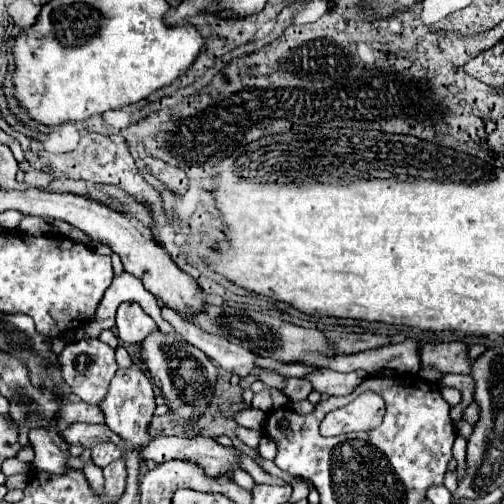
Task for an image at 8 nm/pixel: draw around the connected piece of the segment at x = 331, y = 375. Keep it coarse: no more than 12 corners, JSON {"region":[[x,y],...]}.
{"region":[[315,368],[305,378],[323,396],[353,392],[365,370],[339,374]]}

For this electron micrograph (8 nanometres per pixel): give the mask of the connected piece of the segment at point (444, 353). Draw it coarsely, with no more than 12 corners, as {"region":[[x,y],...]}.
{"region":[[463,342],[419,344],[421,368],[469,374]]}

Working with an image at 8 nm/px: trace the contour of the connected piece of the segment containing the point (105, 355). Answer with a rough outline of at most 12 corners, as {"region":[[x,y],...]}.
{"region":[[97,338],[67,344],[63,378],[99,405],[115,376],[115,350]]}

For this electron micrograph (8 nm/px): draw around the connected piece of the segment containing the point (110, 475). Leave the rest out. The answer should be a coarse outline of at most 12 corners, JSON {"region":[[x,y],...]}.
{"region":[[125,460],[105,466],[105,494],[119,498],[127,480]]}

